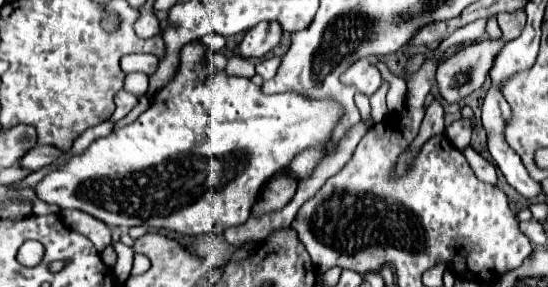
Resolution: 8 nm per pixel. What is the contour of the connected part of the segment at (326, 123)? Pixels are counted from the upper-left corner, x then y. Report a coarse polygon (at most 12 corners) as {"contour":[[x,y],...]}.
{"contour":[[183,45],[135,123],[35,185],[109,227],[221,235],[343,107]]}

